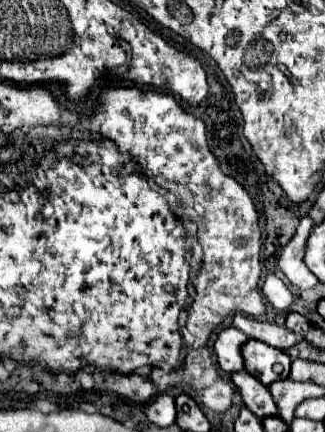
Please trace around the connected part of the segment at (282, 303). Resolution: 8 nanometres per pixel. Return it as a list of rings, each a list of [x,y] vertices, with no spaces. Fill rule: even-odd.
[[[275,274],[267,276],[267,280],[265,280],[265,284],[263,284],[261,290],[263,290],[265,300],[271,304],[271,308],[275,308],[279,312],[287,310],[291,306],[291,302],[293,302],[291,290]]]

